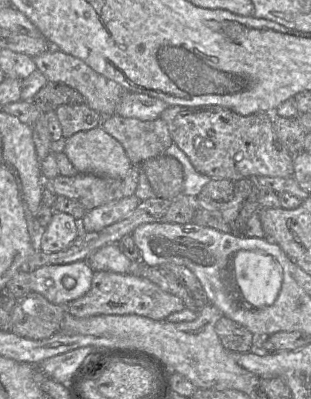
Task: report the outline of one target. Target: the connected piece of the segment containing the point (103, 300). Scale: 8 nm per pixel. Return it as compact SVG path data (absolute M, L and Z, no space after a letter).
M95 271L90 290L65 307L67 313L76 318L135 314L153 320L165 320L170 314L186 308L179 297L165 292L148 279L136 274L119 274L110 271Z

